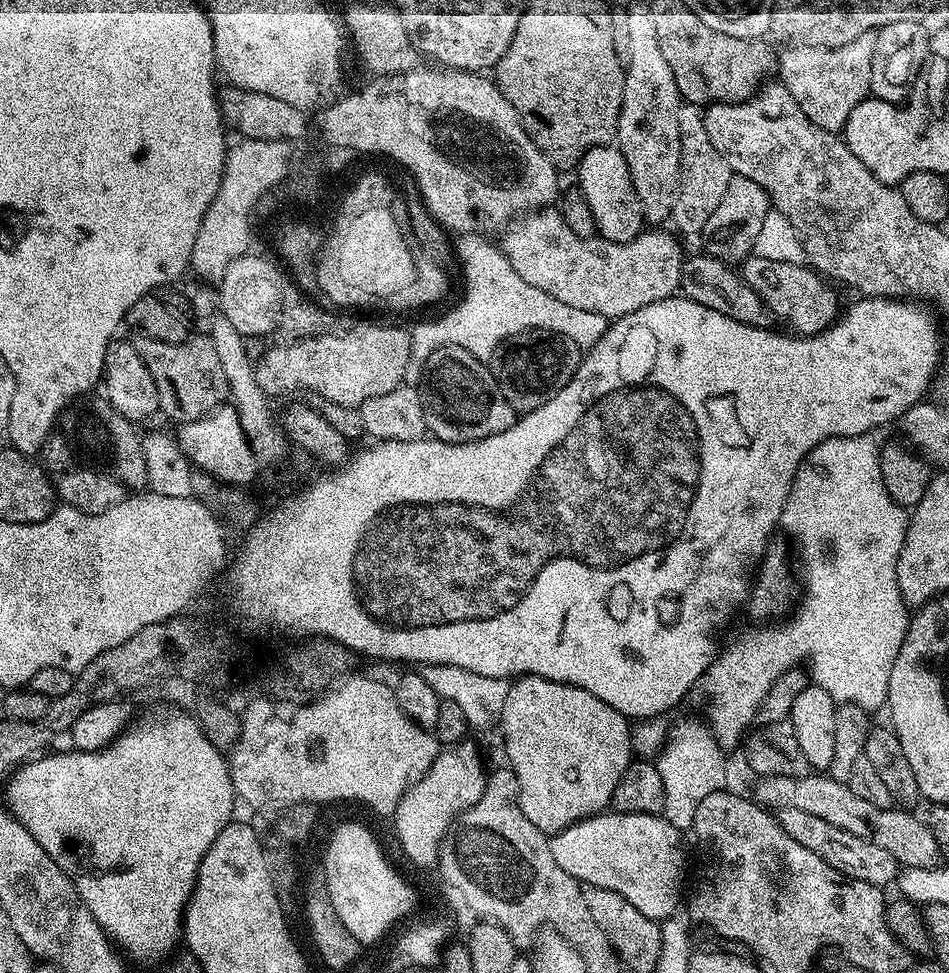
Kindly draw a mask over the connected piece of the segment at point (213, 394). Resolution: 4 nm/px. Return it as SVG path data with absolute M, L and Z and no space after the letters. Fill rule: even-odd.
M143 334L137 337L134 343L138 354L142 354L142 362L146 362L146 370L150 370L150 378L154 378L154 386L158 386L163 415L181 416L181 421L191 421L229 399L226 374L222 370L222 362L218 362L218 350L207 335L193 335L181 344L162 342Z

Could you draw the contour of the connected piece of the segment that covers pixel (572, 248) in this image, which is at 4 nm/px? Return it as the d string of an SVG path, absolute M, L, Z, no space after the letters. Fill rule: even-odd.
M559 211L548 218L532 220L532 224L524 224L520 232L512 232L508 240L504 240L504 248L508 248L512 256L510 266L530 286L538 286L546 294L556 296L558 302L566 302L566 306L578 306L578 310L590 310L594 314L602 314L609 318L619 318L634 310L642 310L642 306L650 306L659 300L667 300L681 287L681 273L684 271L685 254L680 253L680 244L668 232L641 231L628 244L615 244L603 238L579 236Z

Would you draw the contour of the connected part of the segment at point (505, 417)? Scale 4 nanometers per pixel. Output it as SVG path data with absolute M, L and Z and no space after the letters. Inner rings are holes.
M453 344L436 348L433 352L427 353L422 367L424 367L424 373L420 376L420 384L418 383L422 414L427 431L435 439L445 440L447 444L465 444L471 440L490 438L516 423L518 414L510 406L510 402L502 398L502 390L498 390L496 380L487 363L479 360L474 354L470 354L470 350Z

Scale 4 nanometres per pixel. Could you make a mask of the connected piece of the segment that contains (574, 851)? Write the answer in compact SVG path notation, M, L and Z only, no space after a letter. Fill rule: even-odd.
M603 812L572 824L550 839L554 862L576 880L587 885L598 885L604 889L622 894L632 906L637 907L646 917L657 922L672 915L682 902L682 832L668 823L661 815L622 815L619 812Z

